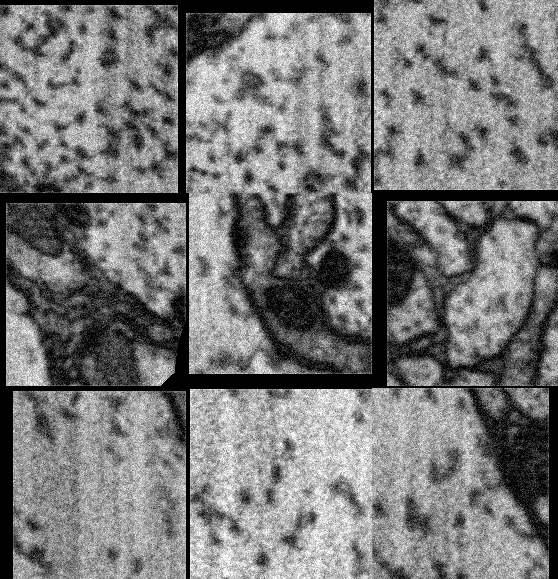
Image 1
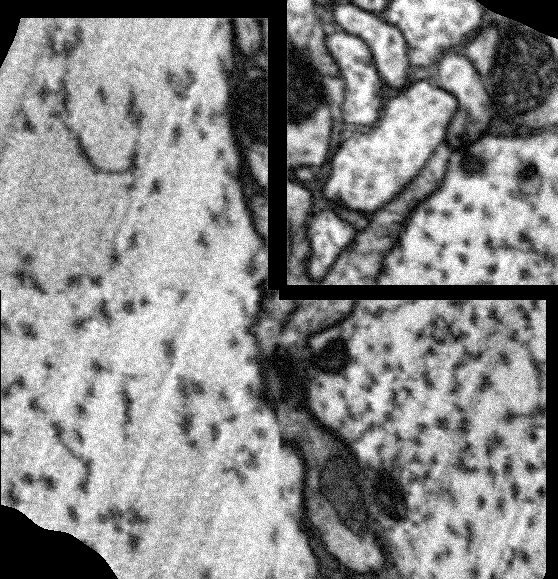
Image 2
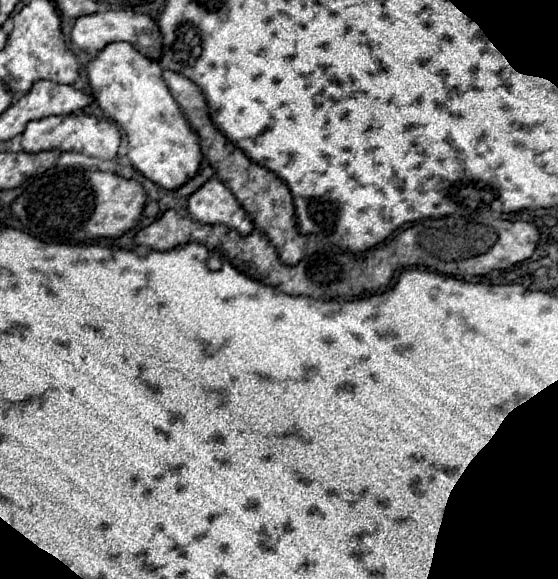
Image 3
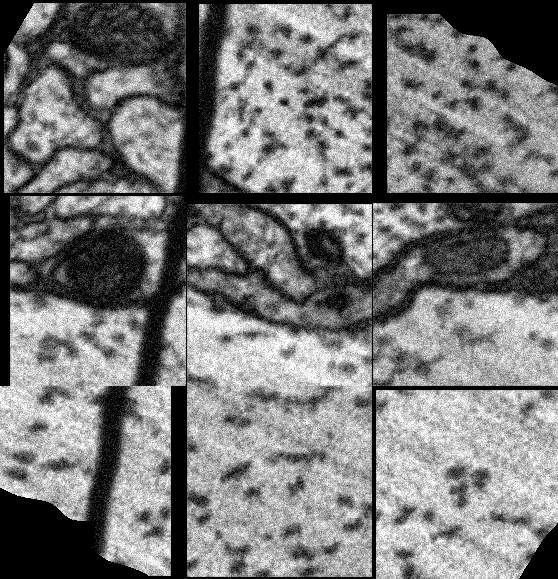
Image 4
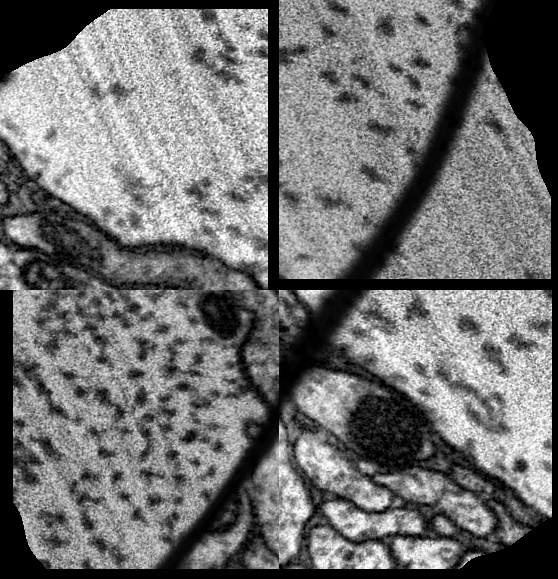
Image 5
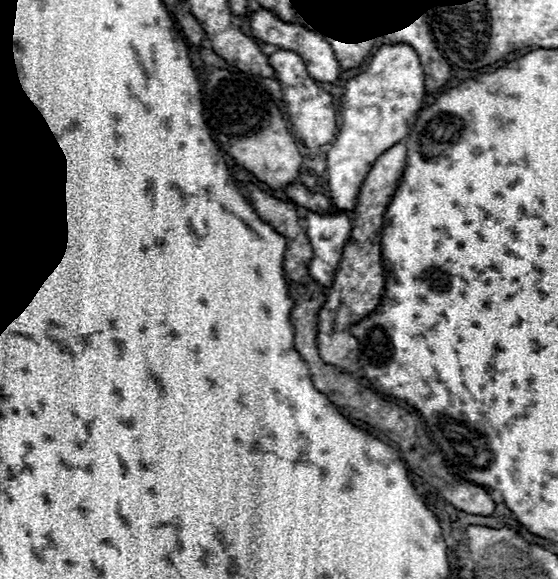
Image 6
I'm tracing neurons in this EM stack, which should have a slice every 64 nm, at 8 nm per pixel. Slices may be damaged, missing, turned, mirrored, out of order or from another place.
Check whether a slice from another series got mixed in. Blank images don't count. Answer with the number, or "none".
none

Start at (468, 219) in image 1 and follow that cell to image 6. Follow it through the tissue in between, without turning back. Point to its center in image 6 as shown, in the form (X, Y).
(322, 64)

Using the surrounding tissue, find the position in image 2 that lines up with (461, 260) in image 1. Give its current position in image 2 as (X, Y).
(370, 112)

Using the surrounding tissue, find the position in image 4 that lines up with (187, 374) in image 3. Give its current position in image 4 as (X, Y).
(204, 407)

